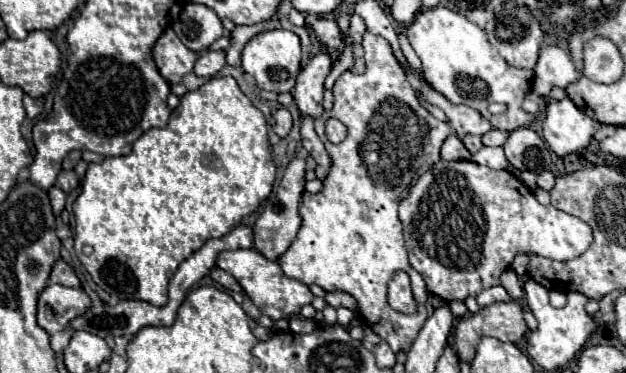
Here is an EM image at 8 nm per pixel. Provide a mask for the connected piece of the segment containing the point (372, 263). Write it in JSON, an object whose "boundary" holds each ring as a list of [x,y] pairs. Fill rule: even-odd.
{"boundary":[[[368,29],[364,31],[362,37],[362,47],[364,47],[364,61],[366,61],[366,71],[364,73],[354,73],[354,71],[344,71],[336,83],[334,83],[334,107],[320,115],[314,121],[316,133],[320,141],[324,143],[326,151],[330,153],[332,167],[328,175],[322,181],[322,191],[320,193],[304,193],[302,205],[300,205],[300,215],[302,215],[302,227],[298,231],[296,241],[288,247],[288,251],[280,257],[282,263],[278,261],[268,261],[254,249],[236,249],[236,251],[222,251],[218,255],[216,265],[224,269],[226,273],[232,273],[236,281],[242,285],[242,289],[248,293],[248,297],[254,301],[256,307],[260,307],[266,315],[270,315],[274,321],[282,319],[284,315],[298,315],[300,307],[312,301],[312,293],[306,285],[320,285],[324,291],[344,291],[356,299],[358,315],[372,327],[376,335],[380,335],[394,353],[408,353],[418,331],[422,329],[426,317],[428,317],[428,293],[424,287],[424,279],[418,271],[412,269],[408,263],[408,251],[404,247],[404,237],[402,237],[402,227],[398,219],[398,205],[404,195],[408,195],[412,183],[424,171],[430,171],[434,163],[440,159],[440,147],[444,139],[452,133],[450,125],[444,121],[438,121],[432,117],[416,99],[416,93],[412,91],[412,85],[406,79],[406,73],[402,71],[400,63],[392,55],[392,47],[380,39],[380,35],[372,35]],[[336,117],[340,119],[348,135],[342,143],[332,145],[326,135],[324,135],[324,123]],[[396,271],[406,271],[412,279],[412,293],[418,303],[418,313],[416,315],[404,315],[396,313],[390,309],[386,303],[386,289]]]}

